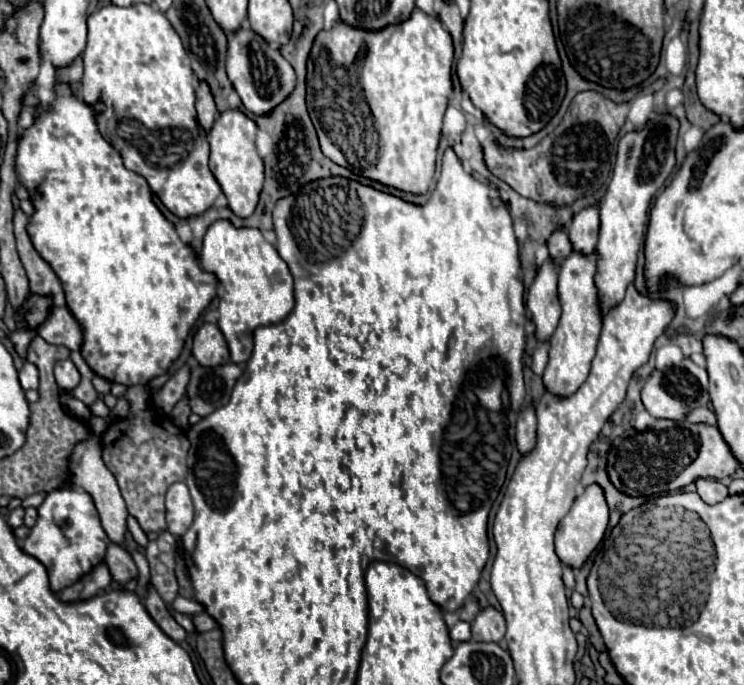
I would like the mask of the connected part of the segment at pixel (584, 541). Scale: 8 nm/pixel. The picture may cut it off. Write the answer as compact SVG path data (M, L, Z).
M592 484L584 490L582 496L576 498L570 512L566 514L566 518L560 522L560 526L556 530L556 554L558 554L558 558L574 570L582 568L584 562L592 556L592 552L602 542L606 528L608 528L608 504L604 500L602 488Z

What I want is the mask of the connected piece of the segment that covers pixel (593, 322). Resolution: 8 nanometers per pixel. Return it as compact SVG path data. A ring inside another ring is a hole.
M572 252L560 264L558 276L558 298L562 306L562 316L556 332L550 338L550 360L542 374L544 390L556 394L556 398L570 398L576 390L586 382L592 366L592 358L596 356L596 342L602 328L596 286L594 286L594 272L596 272L596 254L580 256Z

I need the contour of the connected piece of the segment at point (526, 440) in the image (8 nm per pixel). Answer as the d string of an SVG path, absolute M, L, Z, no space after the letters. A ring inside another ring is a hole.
M528 406L526 410L522 410L518 414L516 444L518 444L520 456L528 454L528 450L532 450L532 446L536 446L536 412L532 406Z

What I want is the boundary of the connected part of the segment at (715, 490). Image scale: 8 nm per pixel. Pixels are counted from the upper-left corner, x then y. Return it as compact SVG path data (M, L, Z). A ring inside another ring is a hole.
M698 478L694 484L696 484L696 488L698 488L698 496L700 496L706 504L710 504L710 506L722 502L722 500L728 496L728 488L726 488L724 484L720 484L720 482L716 482L716 480Z

